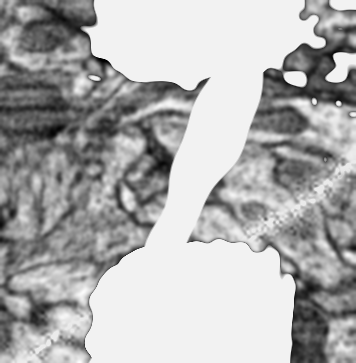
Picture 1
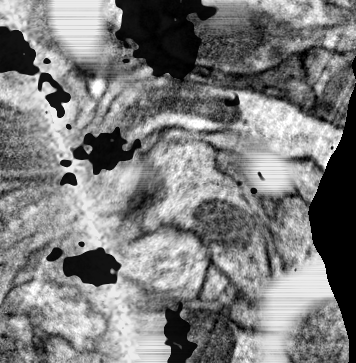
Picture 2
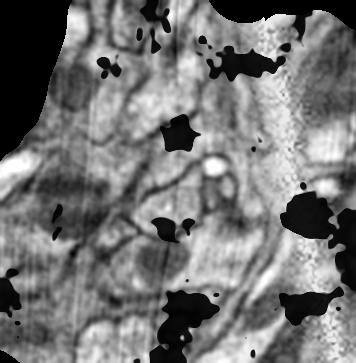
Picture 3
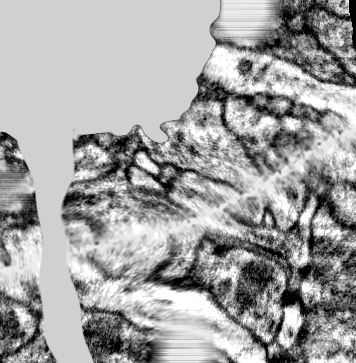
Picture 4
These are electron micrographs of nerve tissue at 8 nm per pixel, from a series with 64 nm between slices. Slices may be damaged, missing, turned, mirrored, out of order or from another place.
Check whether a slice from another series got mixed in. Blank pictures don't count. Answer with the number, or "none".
none

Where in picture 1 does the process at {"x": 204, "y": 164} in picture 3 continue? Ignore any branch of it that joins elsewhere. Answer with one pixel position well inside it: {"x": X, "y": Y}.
{"x": 129, "y": 201}

